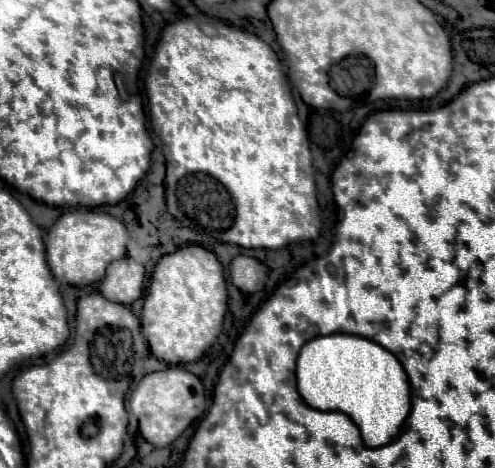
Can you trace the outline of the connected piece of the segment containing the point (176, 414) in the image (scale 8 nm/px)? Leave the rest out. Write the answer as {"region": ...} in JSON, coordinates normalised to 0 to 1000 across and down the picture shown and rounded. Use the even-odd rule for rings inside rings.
{"region":[[[345,782],[329,795],[297,799],[265,835],[255,876],[263,885],[281,882],[275,927],[313,957],[329,957],[354,944],[386,910],[386,902],[414,880],[414,833],[394,799],[378,795],[366,782]]]}

